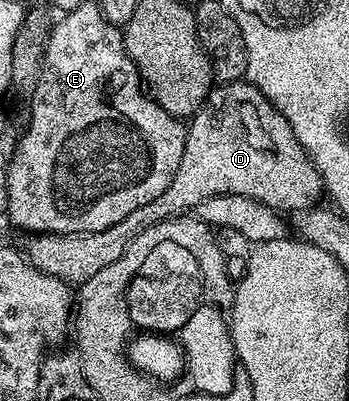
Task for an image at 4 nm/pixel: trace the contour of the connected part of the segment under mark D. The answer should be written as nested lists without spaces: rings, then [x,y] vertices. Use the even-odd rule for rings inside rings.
[[[245,80],[223,82],[211,89],[202,107],[189,119],[186,126],[186,143],[184,156],[180,156],[180,168],[176,168],[176,176],[172,176],[172,184],[156,196],[156,200],[148,200],[148,204],[140,204],[133,212],[128,212],[124,220],[112,224],[112,228],[104,228],[100,232],[84,232],[83,234],[35,234],[31,233],[26,242],[24,257],[31,266],[40,272],[51,274],[67,284],[81,284],[92,280],[96,272],[108,268],[152,224],[160,224],[165,218],[176,218],[193,211],[204,200],[221,194],[248,196],[265,206],[271,206],[279,212],[303,210],[309,206],[317,206],[323,201],[324,187],[322,173],[314,167],[314,162],[306,153],[306,149],[296,140],[288,120],[265,96],[251,83]]]

